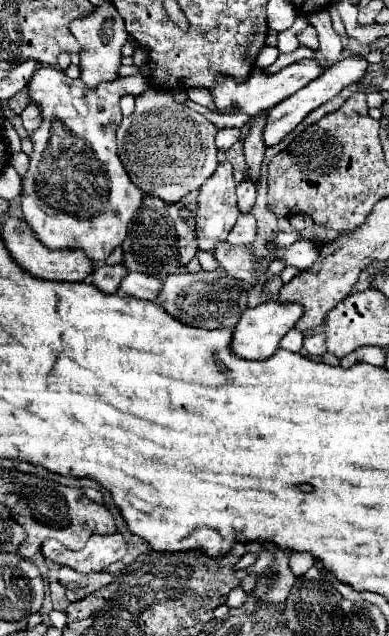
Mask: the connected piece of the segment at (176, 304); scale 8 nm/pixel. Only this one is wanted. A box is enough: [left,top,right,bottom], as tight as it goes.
[155,270,247,328]

